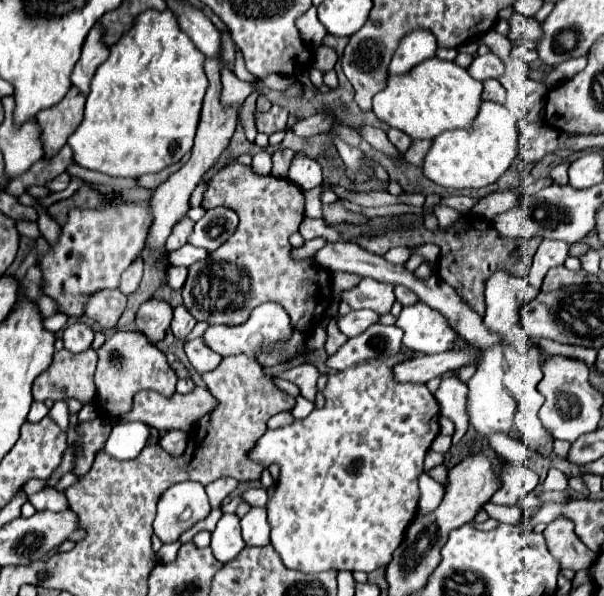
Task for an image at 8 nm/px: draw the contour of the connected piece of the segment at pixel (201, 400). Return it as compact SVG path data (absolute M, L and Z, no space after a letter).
M195 387L191 393L185 393L185 395L179 395L175 393L173 397L165 397L165 395L159 395L155 391L139 391L135 395L135 401L133 401L133 409L123 415L119 419L119 423L127 423L127 421L141 421L141 423L147 423L159 431L163 429L181 429L181 431L191 431L193 425L207 413L211 413L211 409L215 409L215 397L205 389L205 387Z

